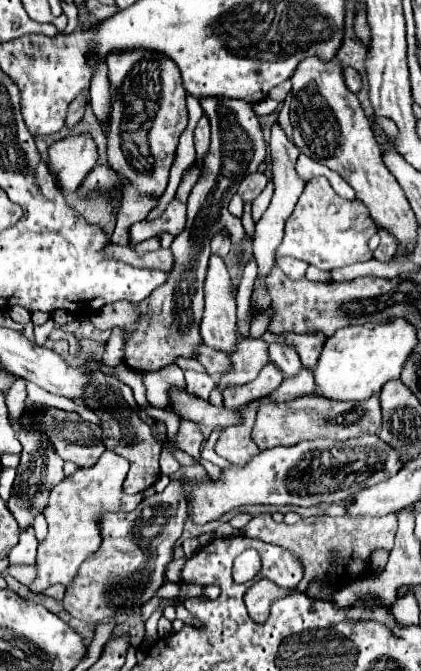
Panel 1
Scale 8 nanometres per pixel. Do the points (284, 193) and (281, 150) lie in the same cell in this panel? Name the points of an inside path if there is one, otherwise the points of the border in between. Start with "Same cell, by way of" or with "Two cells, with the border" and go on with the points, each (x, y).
Same cell, by way of (282, 172)

